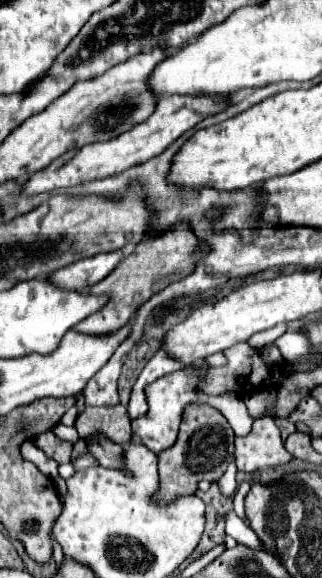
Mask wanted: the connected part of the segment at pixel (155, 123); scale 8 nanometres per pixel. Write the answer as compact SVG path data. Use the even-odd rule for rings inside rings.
M163 96L159 100L155 112L145 122L131 128L131 132L123 132L121 136L111 138L107 142L93 142L93 144L87 144L79 150L71 150L71 152L67 152L67 162L63 162L59 168L47 166L47 168L31 174L27 184L25 184L25 192L27 194L41 194L41 192L57 190L57 188L73 188L73 186L79 186L83 182L93 182L93 180L117 176L123 170L137 166L137 164L143 164L149 158L161 154L183 132L197 126L203 118L207 118L209 114L215 114L219 110L221 110L221 106L217 104L217 98L213 98L213 96L195 96L195 98L193 96Z

